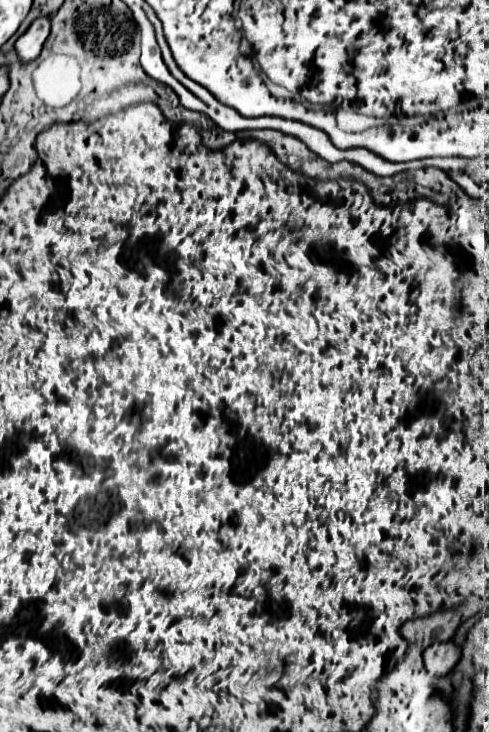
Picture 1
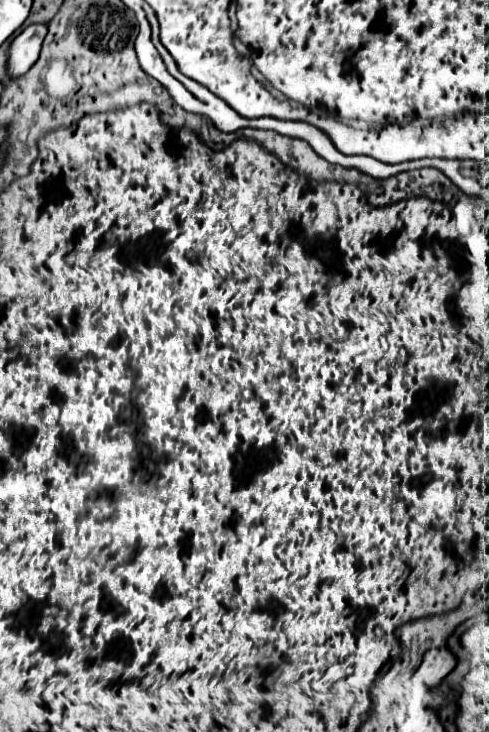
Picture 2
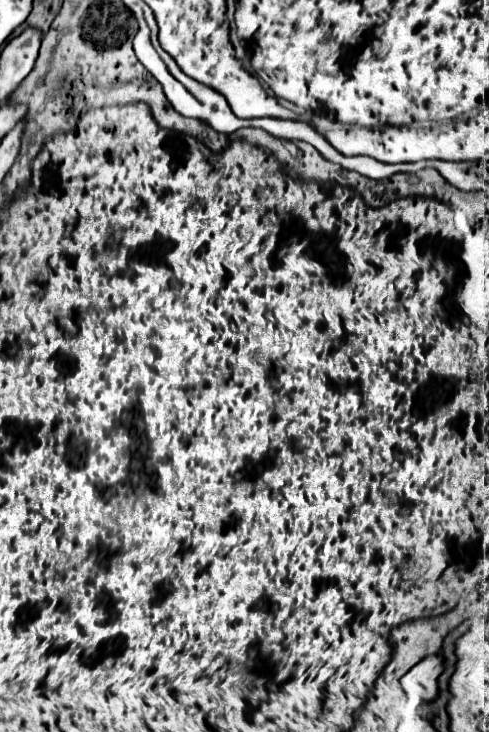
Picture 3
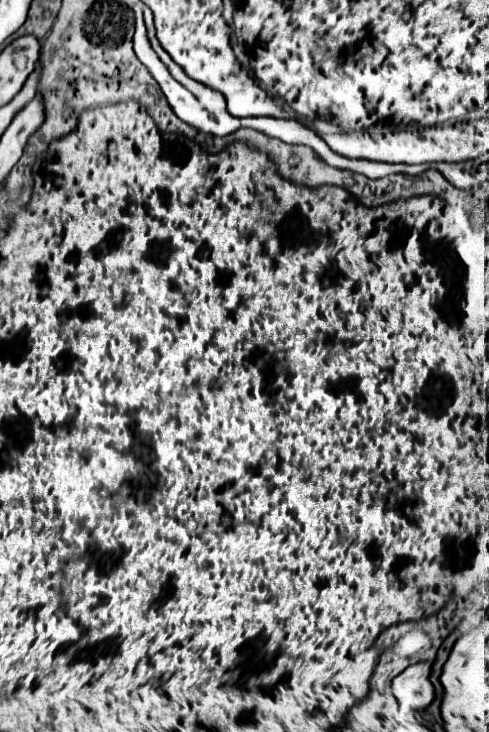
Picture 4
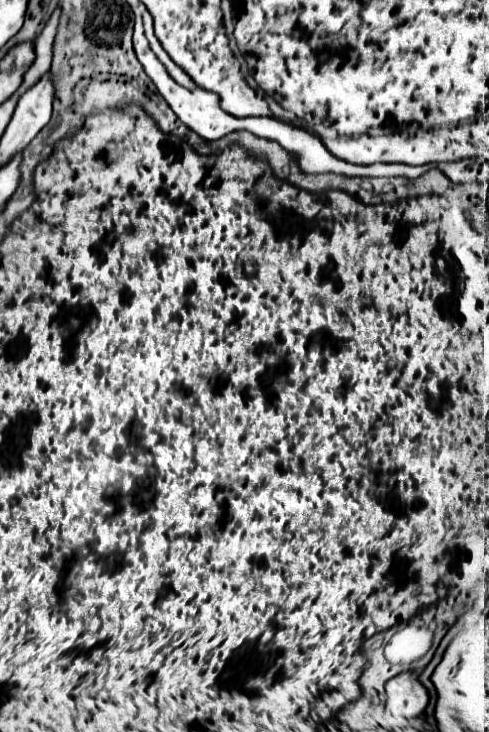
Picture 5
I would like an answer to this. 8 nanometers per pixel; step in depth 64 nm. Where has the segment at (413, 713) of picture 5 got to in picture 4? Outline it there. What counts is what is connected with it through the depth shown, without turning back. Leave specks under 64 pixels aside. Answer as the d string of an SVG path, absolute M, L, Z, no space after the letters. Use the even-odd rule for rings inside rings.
M418 662L392 680L392 694L400 706L406 704L420 712L434 700L434 686L428 682L430 668L430 662Z

